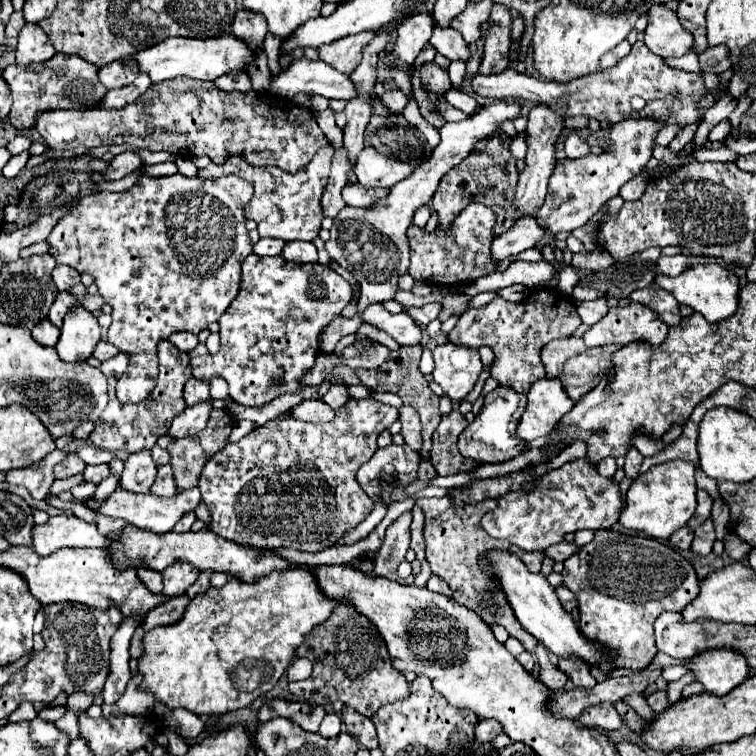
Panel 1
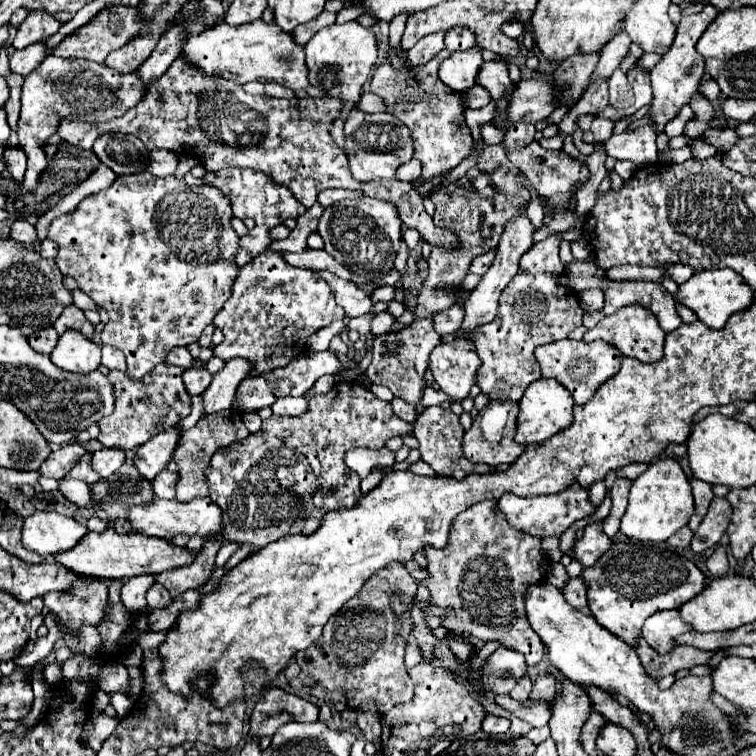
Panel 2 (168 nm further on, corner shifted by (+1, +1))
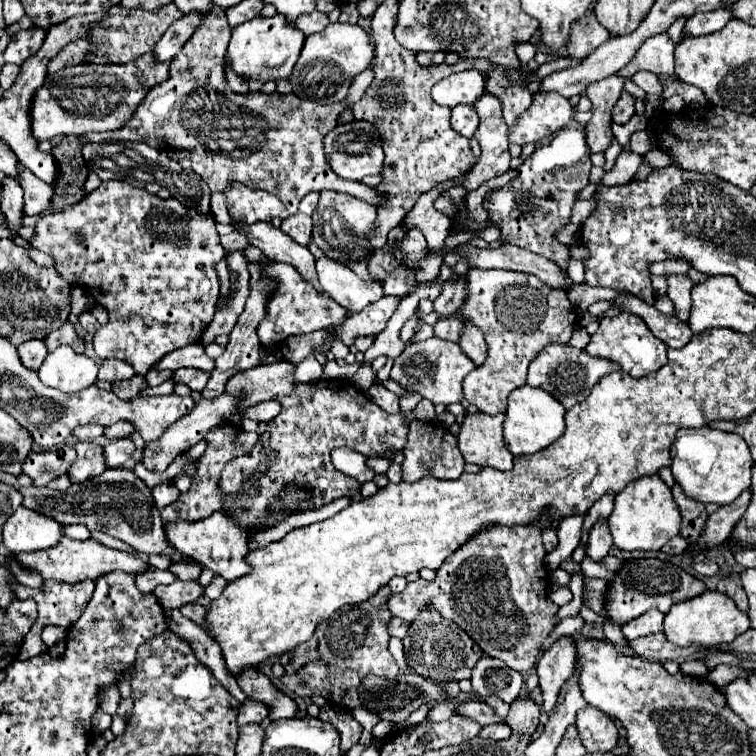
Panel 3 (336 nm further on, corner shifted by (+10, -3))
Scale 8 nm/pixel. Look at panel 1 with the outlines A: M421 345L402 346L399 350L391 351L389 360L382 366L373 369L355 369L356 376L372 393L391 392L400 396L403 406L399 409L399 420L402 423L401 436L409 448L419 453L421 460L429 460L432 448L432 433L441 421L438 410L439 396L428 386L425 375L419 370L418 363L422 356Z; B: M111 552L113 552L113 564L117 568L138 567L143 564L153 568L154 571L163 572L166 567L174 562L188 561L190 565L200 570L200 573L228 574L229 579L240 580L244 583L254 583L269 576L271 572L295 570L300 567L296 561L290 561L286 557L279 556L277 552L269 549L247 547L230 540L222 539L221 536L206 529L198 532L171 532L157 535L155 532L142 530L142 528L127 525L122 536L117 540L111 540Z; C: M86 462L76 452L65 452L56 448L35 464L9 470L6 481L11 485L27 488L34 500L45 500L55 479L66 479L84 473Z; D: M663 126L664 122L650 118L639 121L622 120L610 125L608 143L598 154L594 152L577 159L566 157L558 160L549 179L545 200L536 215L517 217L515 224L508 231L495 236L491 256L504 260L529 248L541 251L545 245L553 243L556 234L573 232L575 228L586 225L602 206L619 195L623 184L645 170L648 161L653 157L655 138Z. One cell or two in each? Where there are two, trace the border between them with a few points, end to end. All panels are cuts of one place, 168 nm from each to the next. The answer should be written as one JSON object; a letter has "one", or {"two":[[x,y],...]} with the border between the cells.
{"A":{"two":[[403,405],[409,405],[418,414],[422,438],[419,452]]},"B":"one","C":{"two":[[67,453],[53,467],[55,478]]},"D":{"two":[[535,216],[537,222],[545,230],[544,235],[535,247]]}}

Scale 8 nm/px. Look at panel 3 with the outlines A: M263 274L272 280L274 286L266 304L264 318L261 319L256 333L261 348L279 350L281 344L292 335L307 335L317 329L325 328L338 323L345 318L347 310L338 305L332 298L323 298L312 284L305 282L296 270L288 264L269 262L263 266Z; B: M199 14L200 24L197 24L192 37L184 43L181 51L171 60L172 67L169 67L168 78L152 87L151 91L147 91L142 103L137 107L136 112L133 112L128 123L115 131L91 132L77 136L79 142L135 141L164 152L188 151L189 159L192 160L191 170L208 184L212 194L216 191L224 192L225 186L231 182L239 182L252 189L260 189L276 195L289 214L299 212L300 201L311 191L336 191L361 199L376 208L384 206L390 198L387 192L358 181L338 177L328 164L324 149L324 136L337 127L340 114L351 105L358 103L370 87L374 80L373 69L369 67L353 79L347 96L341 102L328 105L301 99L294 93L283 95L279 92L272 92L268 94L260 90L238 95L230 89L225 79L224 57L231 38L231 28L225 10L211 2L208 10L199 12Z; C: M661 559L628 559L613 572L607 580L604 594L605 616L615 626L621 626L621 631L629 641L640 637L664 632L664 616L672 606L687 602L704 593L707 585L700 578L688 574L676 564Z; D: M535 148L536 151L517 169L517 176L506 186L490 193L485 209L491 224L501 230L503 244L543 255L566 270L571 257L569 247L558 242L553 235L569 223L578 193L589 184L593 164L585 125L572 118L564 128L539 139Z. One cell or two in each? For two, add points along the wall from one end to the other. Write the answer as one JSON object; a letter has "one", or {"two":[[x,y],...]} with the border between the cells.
{"A":"one","B":"one","C":{"two":[[664,614],[656,609],[646,610],[638,617],[625,622],[621,626]]},"D":"one"}

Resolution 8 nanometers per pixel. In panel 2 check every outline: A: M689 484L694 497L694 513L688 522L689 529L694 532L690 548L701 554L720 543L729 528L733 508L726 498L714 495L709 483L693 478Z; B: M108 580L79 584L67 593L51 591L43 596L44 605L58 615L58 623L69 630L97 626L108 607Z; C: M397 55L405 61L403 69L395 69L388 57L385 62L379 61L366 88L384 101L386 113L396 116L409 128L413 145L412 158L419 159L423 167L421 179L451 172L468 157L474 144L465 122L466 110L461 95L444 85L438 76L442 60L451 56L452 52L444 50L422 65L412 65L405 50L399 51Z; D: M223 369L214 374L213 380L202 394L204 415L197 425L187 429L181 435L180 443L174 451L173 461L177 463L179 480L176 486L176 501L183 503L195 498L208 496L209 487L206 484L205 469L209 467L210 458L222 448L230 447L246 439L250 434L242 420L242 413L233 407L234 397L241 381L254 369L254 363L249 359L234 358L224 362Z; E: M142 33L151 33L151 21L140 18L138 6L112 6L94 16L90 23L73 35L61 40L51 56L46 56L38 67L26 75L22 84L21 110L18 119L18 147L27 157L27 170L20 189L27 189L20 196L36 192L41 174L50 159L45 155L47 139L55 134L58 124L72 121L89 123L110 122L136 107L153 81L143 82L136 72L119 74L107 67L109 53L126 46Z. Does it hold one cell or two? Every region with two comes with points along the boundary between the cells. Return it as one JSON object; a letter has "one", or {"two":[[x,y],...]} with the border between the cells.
{"A":{"two":[[716,496],[709,504],[697,528],[693,531]]},"B":"one","C":"one","D":{"two":[[232,407],[218,411],[204,414]]},"E":{"two":[[52,55],[55,54],[62,58],[82,57],[106,63]]}}

